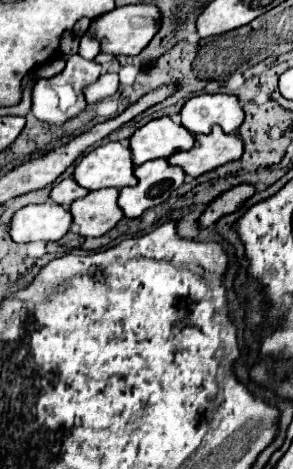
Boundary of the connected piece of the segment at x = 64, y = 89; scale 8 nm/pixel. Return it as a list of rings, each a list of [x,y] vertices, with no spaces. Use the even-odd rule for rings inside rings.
[[[72,54],[68,58],[68,64],[62,74],[50,78],[50,80],[38,80],[32,90],[32,114],[48,124],[64,124],[66,120],[74,118],[78,112],[86,108],[86,100],[82,96],[82,88],[96,82],[102,72],[102,66],[94,60],[84,60],[78,54]]]

